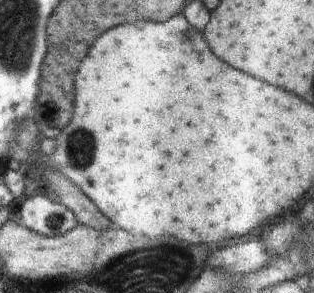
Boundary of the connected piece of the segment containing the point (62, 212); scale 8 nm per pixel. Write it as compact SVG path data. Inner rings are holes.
M42 192L29 196L19 209L20 224L44 236L60 236L77 224L72 211L57 199Z

